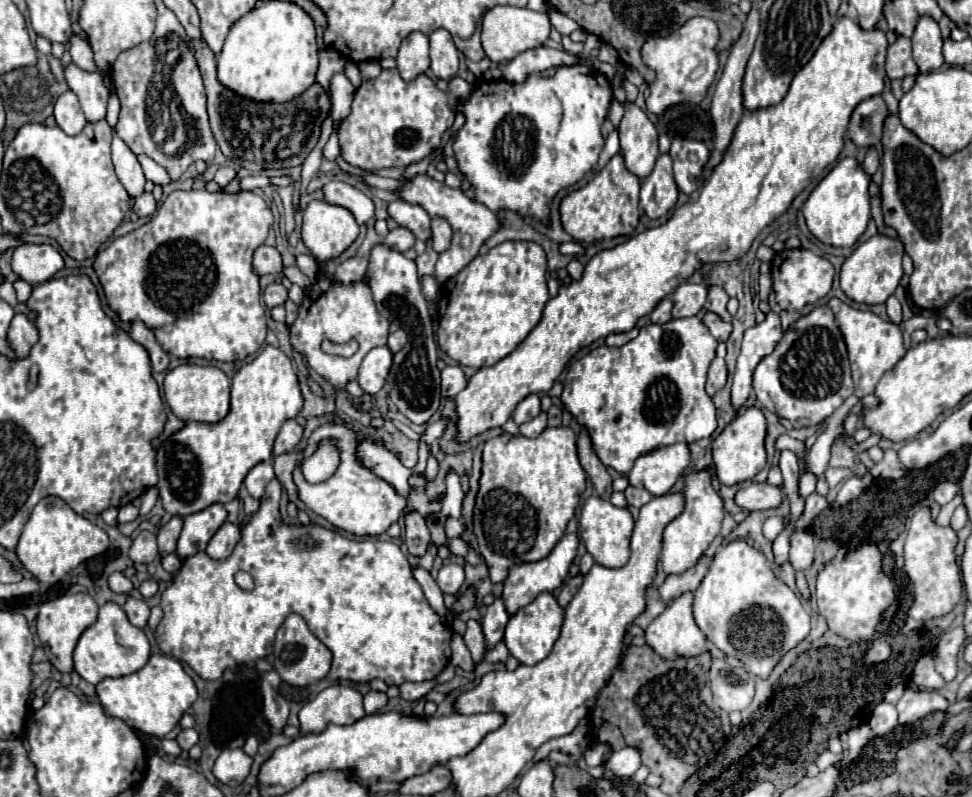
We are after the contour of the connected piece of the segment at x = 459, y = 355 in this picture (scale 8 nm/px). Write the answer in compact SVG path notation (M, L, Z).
M506 241L492 247L486 255L476 255L456 277L448 279L438 293L438 317L440 327L436 331L436 341L440 349L460 365L480 369L484 365L494 365L506 355L510 355L526 335L536 327L542 317L542 309L550 299L546 287L546 253L536 243L526 241Z

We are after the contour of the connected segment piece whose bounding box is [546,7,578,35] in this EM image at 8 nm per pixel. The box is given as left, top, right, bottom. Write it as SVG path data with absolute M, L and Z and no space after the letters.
M550 7L546 13L548 13L548 17L550 17L552 27L554 27L560 35L570 35L572 31L576 31L576 29L578 29L578 23L576 23L574 19L570 19L570 17L562 15L560 11L556 11L556 9L552 9L552 7Z

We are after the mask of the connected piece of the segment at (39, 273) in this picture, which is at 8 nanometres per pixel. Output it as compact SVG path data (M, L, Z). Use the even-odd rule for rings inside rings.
M24 243L16 247L12 255L12 271L30 285L52 279L52 275L63 267L62 255L50 245Z

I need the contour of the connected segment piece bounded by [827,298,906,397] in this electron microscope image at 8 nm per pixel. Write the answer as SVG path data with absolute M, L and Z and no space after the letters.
M838 298L829 299L827 306L832 309L835 321L838 323L842 335L844 335L844 343L848 347L848 359L852 365L852 379L856 385L856 395L866 397L874 391L880 377L888 369L892 369L896 365L896 361L906 351L904 343L902 343L900 327L896 323L882 321L872 311L858 311L858 309L848 306Z

